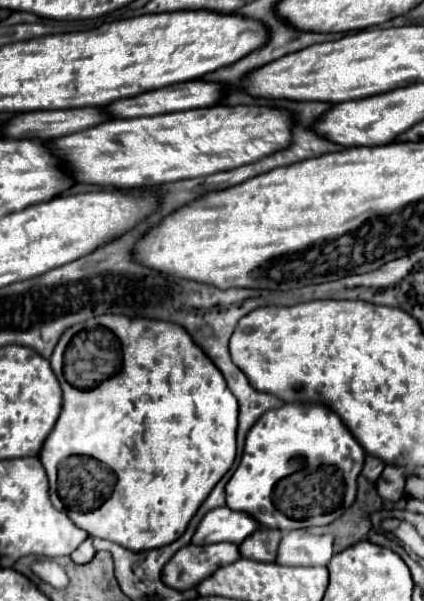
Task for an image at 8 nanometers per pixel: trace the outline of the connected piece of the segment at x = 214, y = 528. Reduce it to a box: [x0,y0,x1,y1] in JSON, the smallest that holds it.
[192,506,258,546]

